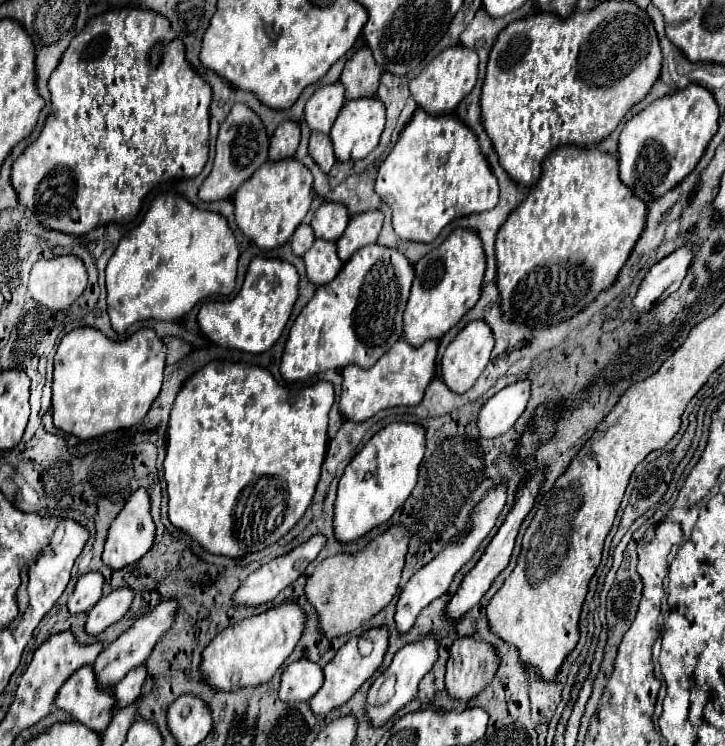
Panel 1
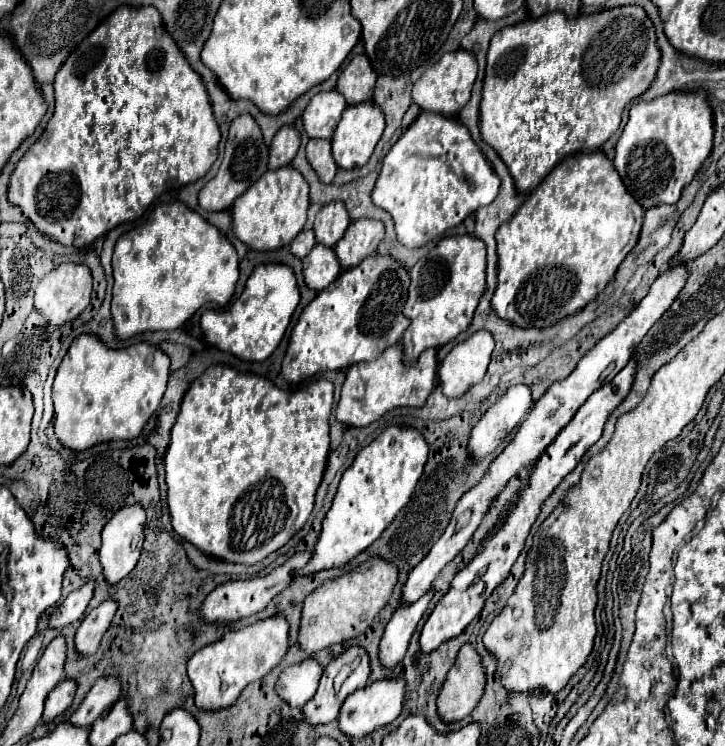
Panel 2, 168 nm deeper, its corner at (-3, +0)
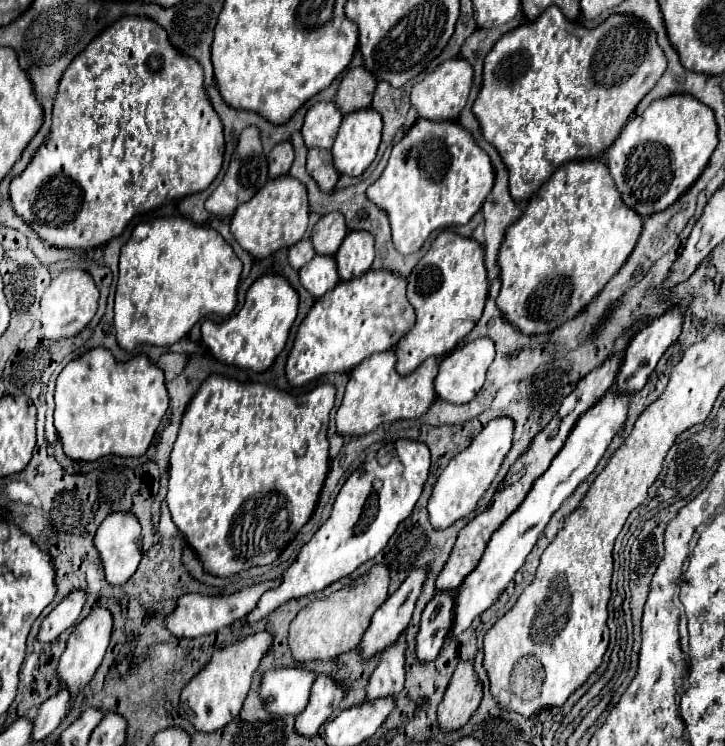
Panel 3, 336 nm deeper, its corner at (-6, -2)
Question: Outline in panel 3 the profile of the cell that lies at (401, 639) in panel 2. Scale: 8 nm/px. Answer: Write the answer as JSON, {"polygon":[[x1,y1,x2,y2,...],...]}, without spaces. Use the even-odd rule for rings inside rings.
{"polygon":[[400,635,394,647,388,647,382,653,380,665,374,669,366,685,366,701,372,703,382,697,398,697,398,693,404,689,404,651,406,641,404,635]]}

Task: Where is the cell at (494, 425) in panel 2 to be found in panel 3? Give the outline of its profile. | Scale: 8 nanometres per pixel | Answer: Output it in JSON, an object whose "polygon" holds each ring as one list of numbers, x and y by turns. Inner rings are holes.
{"polygon":[[498,417,490,421,466,449,462,449,452,457,452,461,438,475,432,495,428,499,428,517,434,529,438,531,446,529,456,519,466,517,476,509,480,497,496,477,506,453,512,447,512,435,514,435,514,421,510,417]]}

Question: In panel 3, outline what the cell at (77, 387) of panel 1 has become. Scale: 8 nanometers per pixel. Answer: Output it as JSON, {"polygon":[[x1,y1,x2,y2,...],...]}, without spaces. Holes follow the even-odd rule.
{"polygon":[[96,347,70,361,58,375,54,425,64,445,64,453,74,461,96,461,106,455,138,457,148,451,154,433,168,409,168,401,170,399,164,385,164,373,160,367,152,365,148,357,138,355,126,363,120,363,108,349]]}

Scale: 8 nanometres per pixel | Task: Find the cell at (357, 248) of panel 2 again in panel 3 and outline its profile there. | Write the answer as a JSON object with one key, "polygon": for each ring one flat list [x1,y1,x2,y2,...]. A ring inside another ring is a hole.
{"polygon":[[350,231,334,259,342,281,364,275,374,261,374,237,368,231]]}

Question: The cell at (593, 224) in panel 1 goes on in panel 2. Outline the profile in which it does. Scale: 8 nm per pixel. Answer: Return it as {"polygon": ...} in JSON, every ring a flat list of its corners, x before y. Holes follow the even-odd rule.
{"polygon":[[603,151,573,153,565,157,497,231,499,285,491,301,495,313,513,325,537,329,551,327,557,321,579,313,615,279,621,261,639,239,643,215,643,207,627,193,613,161,609,161]]}

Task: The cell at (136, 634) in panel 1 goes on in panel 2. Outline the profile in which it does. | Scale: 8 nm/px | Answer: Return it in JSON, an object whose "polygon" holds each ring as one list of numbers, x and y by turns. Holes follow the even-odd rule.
{"polygon":[[115,673,99,677,91,691,85,695,79,709,71,715,71,723,91,727,93,721,121,697,121,689,123,685]]}

